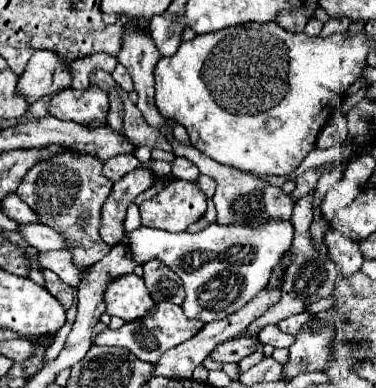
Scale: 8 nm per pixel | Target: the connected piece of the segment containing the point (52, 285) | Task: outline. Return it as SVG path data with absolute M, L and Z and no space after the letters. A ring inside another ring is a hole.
M42 271L44 273L44 287L50 291L50 295L54 295L62 305L64 309L70 309L72 303L74 303L74 289L68 287L56 273L52 271Z

